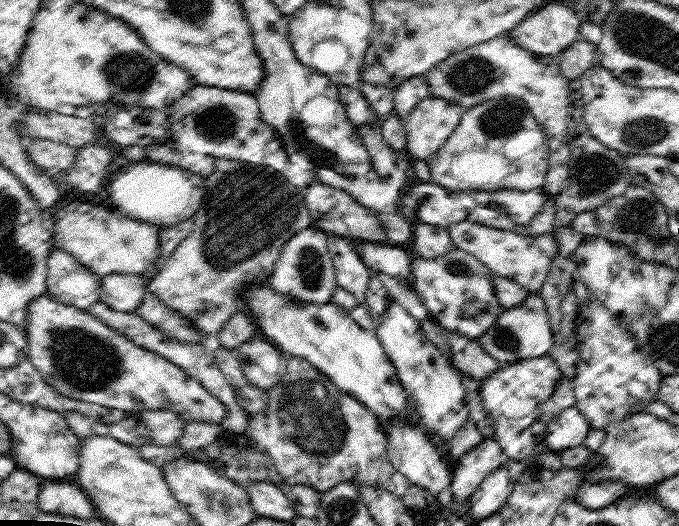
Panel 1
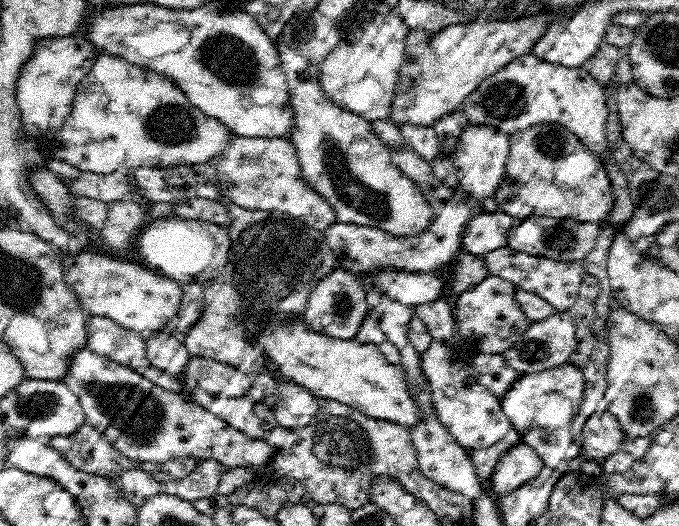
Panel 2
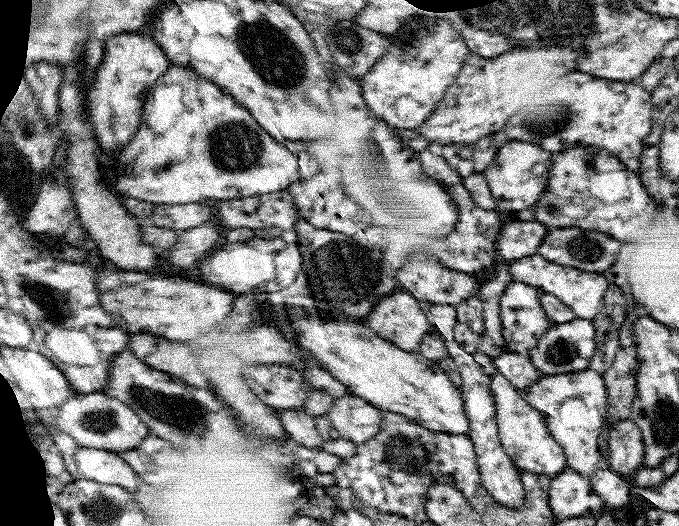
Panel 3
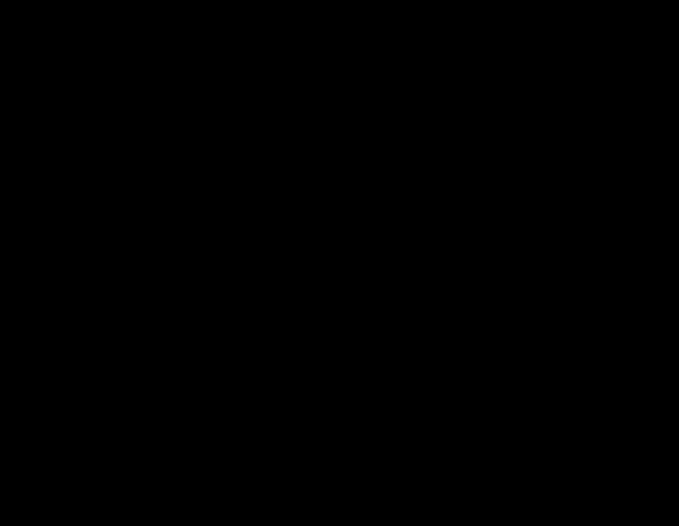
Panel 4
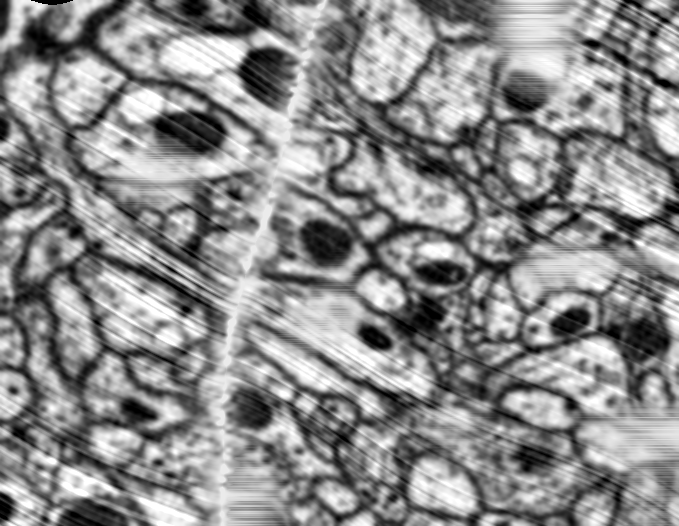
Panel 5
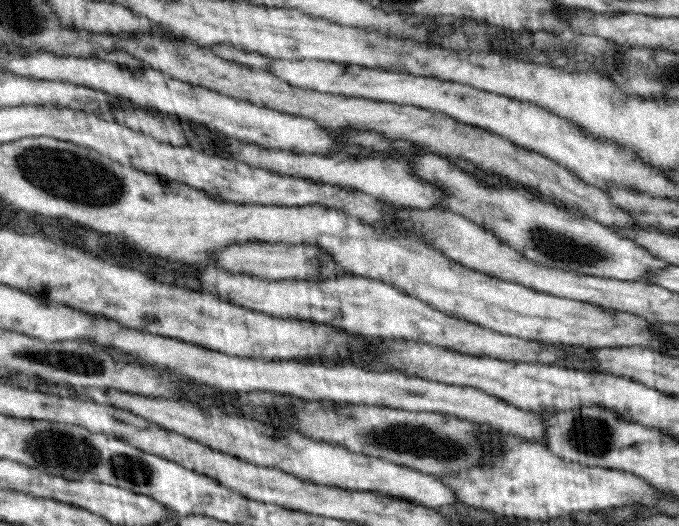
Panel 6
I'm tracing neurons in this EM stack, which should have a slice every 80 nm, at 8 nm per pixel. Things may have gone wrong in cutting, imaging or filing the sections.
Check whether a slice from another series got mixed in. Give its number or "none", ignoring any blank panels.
6

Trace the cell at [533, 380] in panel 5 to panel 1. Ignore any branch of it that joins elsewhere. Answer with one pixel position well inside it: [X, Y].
[513, 398]

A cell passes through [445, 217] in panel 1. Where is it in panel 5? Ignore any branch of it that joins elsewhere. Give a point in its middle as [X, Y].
[543, 222]

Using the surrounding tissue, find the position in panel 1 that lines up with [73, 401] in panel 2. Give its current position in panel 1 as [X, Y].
[15, 339]

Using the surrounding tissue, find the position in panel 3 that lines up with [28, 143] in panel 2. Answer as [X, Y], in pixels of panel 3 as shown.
[93, 169]

